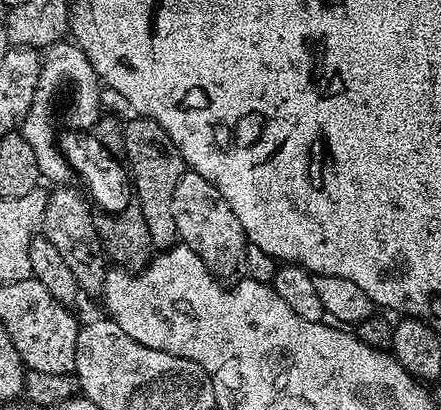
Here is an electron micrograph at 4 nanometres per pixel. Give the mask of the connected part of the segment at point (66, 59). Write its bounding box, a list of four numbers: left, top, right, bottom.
[21,41,101,185]

